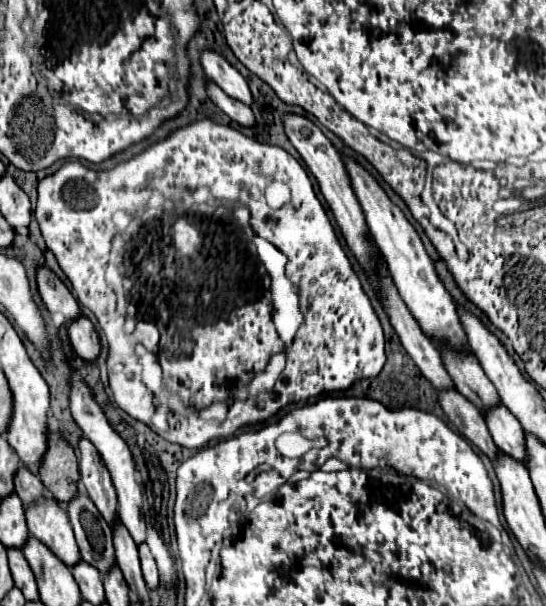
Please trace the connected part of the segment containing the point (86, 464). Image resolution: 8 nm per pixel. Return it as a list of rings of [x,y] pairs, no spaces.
[[[81,438],[77,446],[77,456],[79,456],[81,482],[87,488],[89,498],[97,506],[99,514],[109,522],[109,526],[113,526],[113,520],[119,520],[117,492],[113,488],[109,470],[105,468],[105,462],[101,460],[101,454],[87,438]]]

